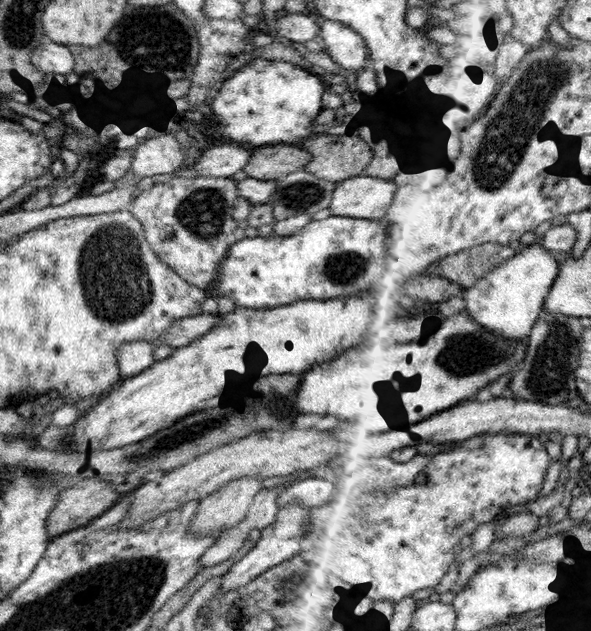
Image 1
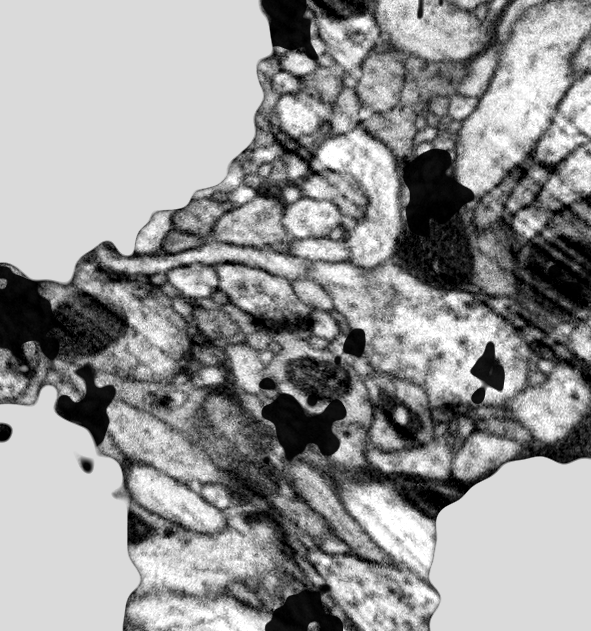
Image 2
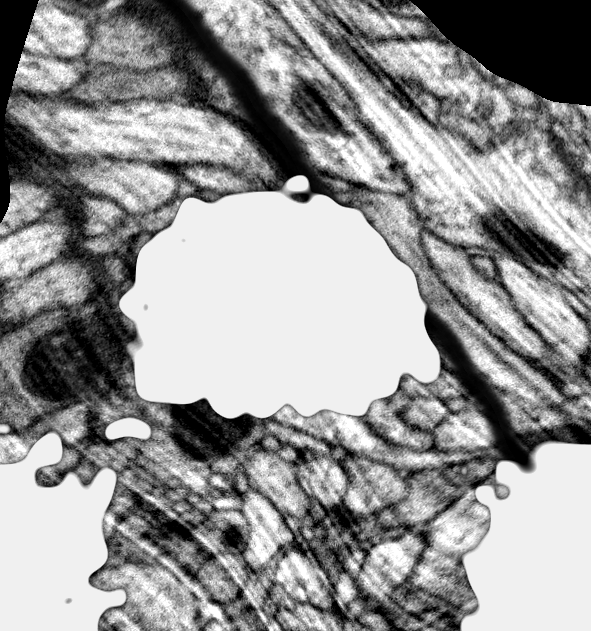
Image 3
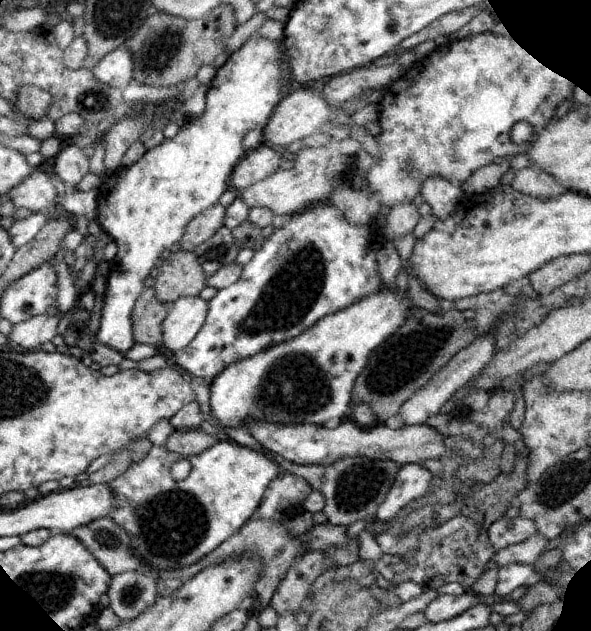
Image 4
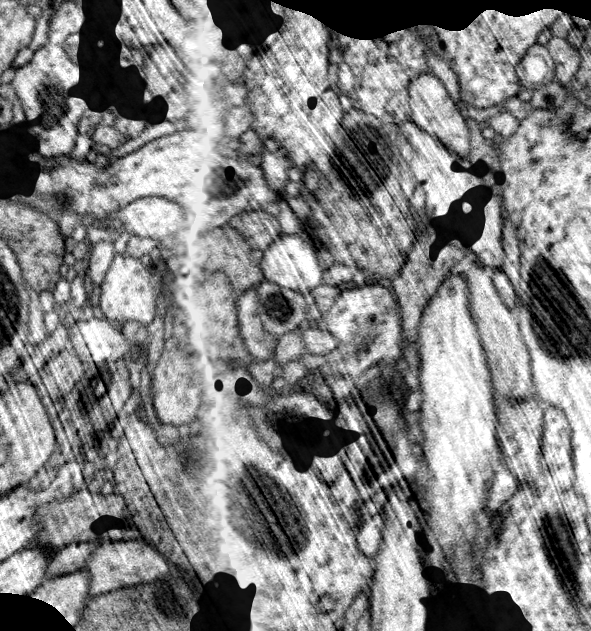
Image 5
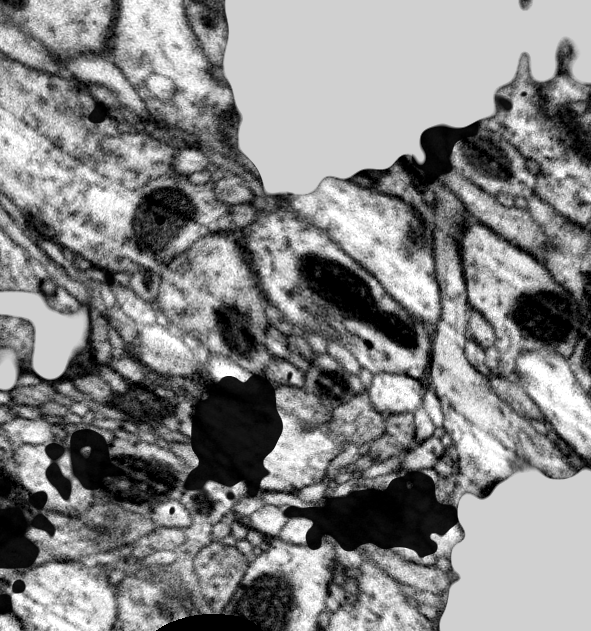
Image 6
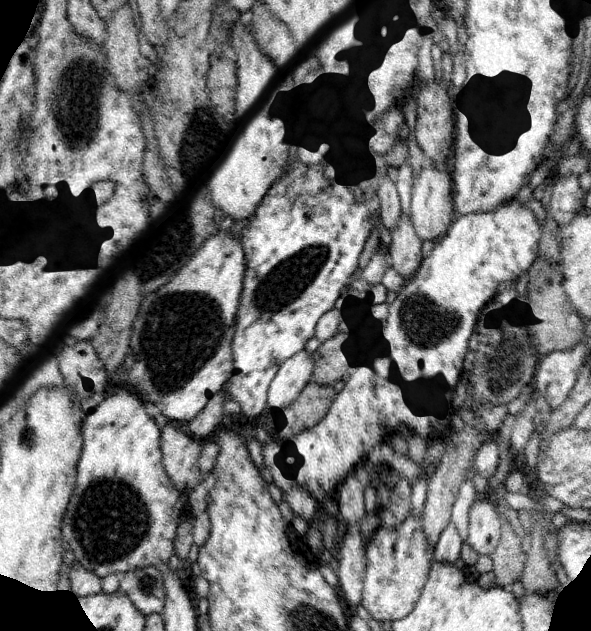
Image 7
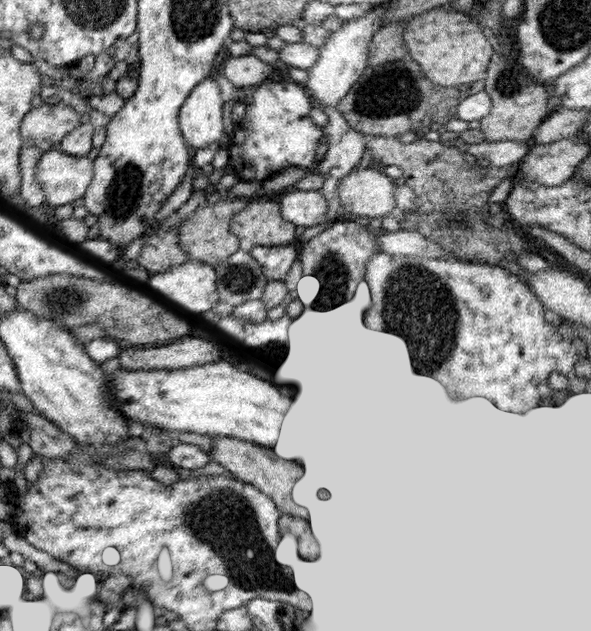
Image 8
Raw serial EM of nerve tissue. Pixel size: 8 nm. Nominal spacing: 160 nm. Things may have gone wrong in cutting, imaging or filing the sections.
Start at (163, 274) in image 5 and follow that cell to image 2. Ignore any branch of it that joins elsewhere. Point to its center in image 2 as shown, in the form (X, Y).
(298, 114)

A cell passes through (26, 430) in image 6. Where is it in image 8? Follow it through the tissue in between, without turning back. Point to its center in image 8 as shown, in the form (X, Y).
(475, 107)

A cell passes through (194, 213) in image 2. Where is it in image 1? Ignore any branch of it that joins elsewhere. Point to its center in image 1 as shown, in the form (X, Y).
(339, 158)

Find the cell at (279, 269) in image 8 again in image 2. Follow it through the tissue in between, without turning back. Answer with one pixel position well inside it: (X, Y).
(268, 297)

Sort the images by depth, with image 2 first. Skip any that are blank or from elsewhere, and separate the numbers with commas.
2, 3, 5, 8, 1, 6, 4, 7

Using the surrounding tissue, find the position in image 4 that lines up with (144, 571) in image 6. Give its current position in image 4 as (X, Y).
(54, 30)

